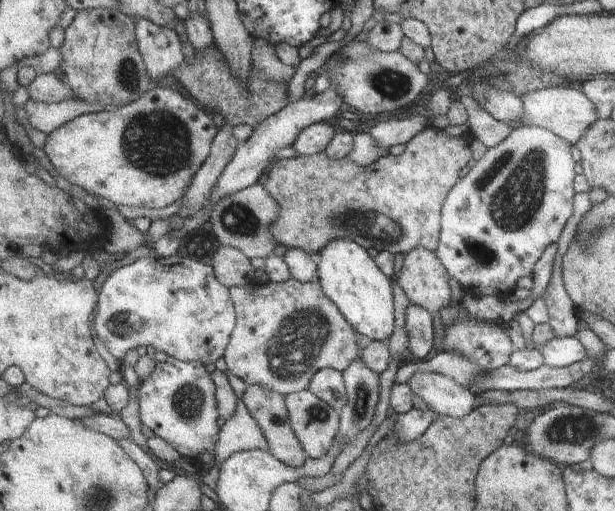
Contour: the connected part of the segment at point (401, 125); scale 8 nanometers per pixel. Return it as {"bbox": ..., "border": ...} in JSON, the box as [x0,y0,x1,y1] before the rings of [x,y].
{"bbox":[369,114,430,149],"border":[[[416,114],[406,118],[389,118],[387,121],[378,122],[371,127],[369,132],[376,143],[384,149],[390,149],[394,145],[406,145],[419,133],[422,133],[430,125],[430,120]]]}

